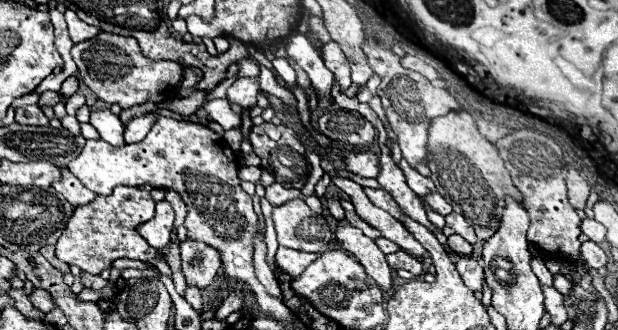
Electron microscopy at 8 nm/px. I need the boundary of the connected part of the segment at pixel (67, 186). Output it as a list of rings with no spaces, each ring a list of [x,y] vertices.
[[[62,168],[62,178],[52,184],[56,188],[56,192],[60,192],[72,206],[82,206],[82,204],[90,204],[96,194],[92,194],[80,180],[76,180],[76,176],[70,174],[68,168]]]

